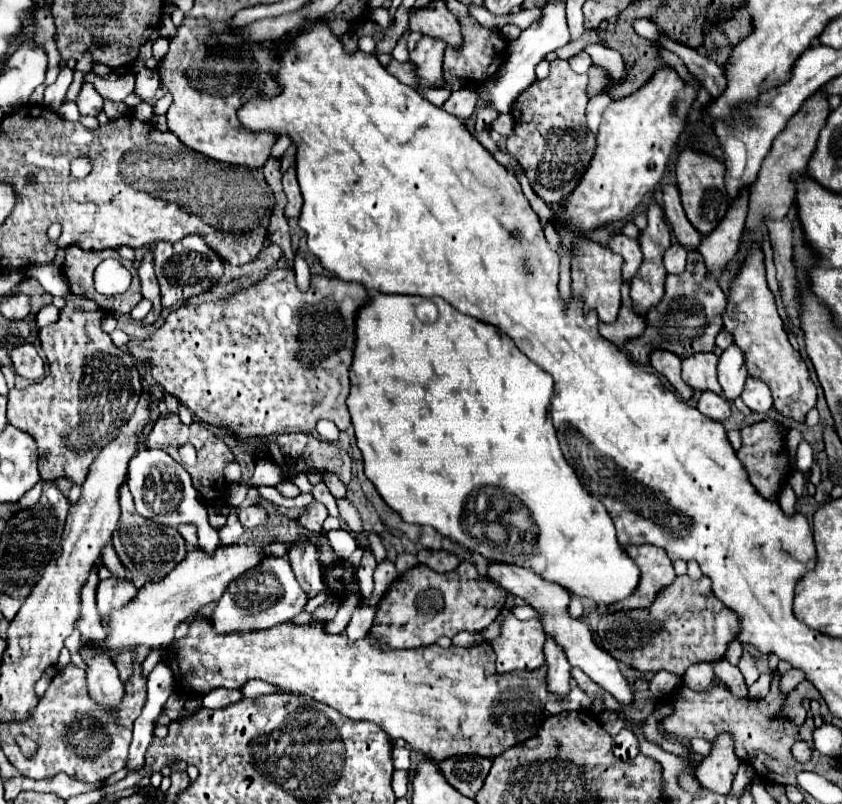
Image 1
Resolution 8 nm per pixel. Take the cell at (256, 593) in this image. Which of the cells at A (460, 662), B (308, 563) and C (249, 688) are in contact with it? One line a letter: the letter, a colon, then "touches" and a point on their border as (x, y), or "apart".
A: touches (242, 629)
B: touches (296, 578)
C: apart

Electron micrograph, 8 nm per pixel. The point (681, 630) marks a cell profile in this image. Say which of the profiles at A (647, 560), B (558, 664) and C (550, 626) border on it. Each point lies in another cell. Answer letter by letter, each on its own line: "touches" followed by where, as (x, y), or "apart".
A: touches (647, 606)
B: apart
C: touches (608, 653)

